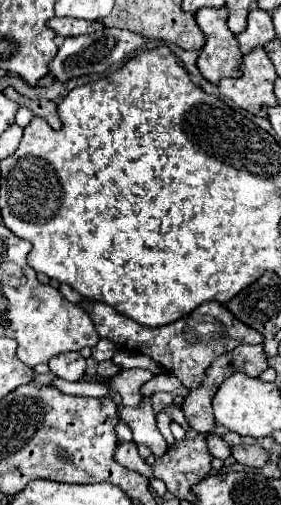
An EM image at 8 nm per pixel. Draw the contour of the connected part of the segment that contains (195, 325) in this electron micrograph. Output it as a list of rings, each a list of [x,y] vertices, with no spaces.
[[[85,299],[81,303],[81,307],[89,311],[89,317],[101,339],[109,339],[117,347],[125,347],[125,351],[143,353],[143,355],[151,357],[155,363],[159,363],[159,367],[163,371],[167,371],[169,375],[175,375],[183,383],[183,387],[189,391],[193,391],[195,387],[201,385],[205,369],[221,353],[233,351],[241,343],[249,343],[249,345],[263,343],[263,335],[259,331],[247,327],[245,323],[241,323],[235,315],[231,315],[231,311],[227,311],[227,307],[223,303],[211,301],[211,303],[203,303],[203,305],[205,305],[205,309],[199,307],[193,315],[183,317],[175,323],[169,323],[163,327],[145,327],[145,325],[139,325],[139,323],[119,315],[115,309],[111,309],[105,303],[89,301],[89,305],[87,305]]]

